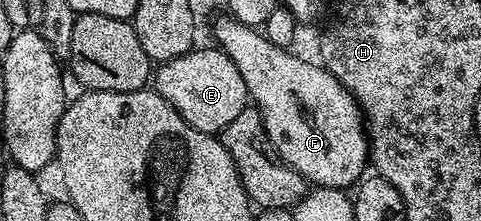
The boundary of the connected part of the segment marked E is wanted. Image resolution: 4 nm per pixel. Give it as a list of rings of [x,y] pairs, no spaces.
[[[196,46],[181,57],[173,57],[167,63],[158,64],[153,75],[154,90],[159,92],[177,113],[193,129],[206,135],[218,136],[249,106],[249,96],[245,80],[237,70],[237,65],[218,46]]]

